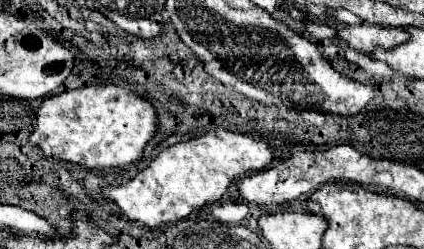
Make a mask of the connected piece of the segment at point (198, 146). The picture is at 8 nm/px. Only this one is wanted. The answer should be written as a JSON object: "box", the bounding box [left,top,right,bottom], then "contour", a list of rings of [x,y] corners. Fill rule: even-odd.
{"box":[105,128,273,228],"contour":[[[221,128],[163,150],[147,166],[145,182],[133,178],[123,186],[107,188],[105,194],[125,212],[129,220],[155,228],[167,222],[179,222],[187,218],[193,210],[217,202],[227,192],[233,180],[251,174],[253,170],[259,172],[267,168],[271,160],[273,160],[273,150],[265,140],[261,138],[257,140]]]}

